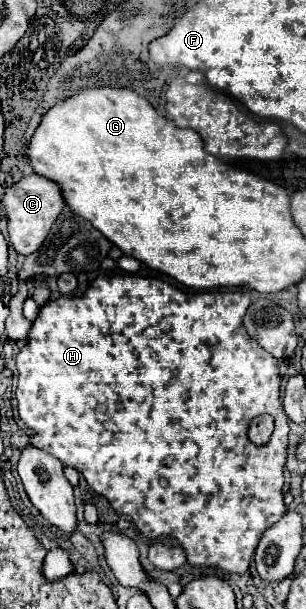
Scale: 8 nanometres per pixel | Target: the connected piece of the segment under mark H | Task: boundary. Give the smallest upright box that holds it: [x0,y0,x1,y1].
[16,274,288,573]

